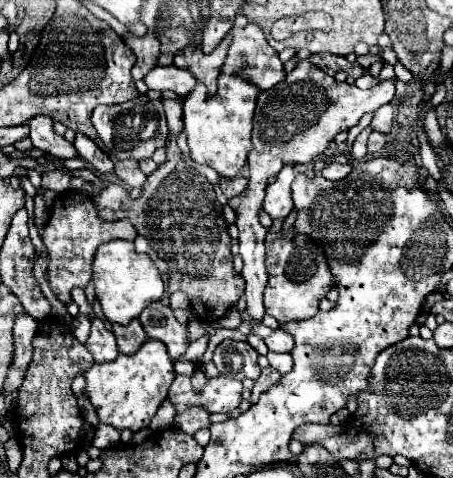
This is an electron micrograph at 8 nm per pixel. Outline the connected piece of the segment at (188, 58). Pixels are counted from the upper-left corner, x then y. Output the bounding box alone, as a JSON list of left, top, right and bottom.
[174,35,232,93]

